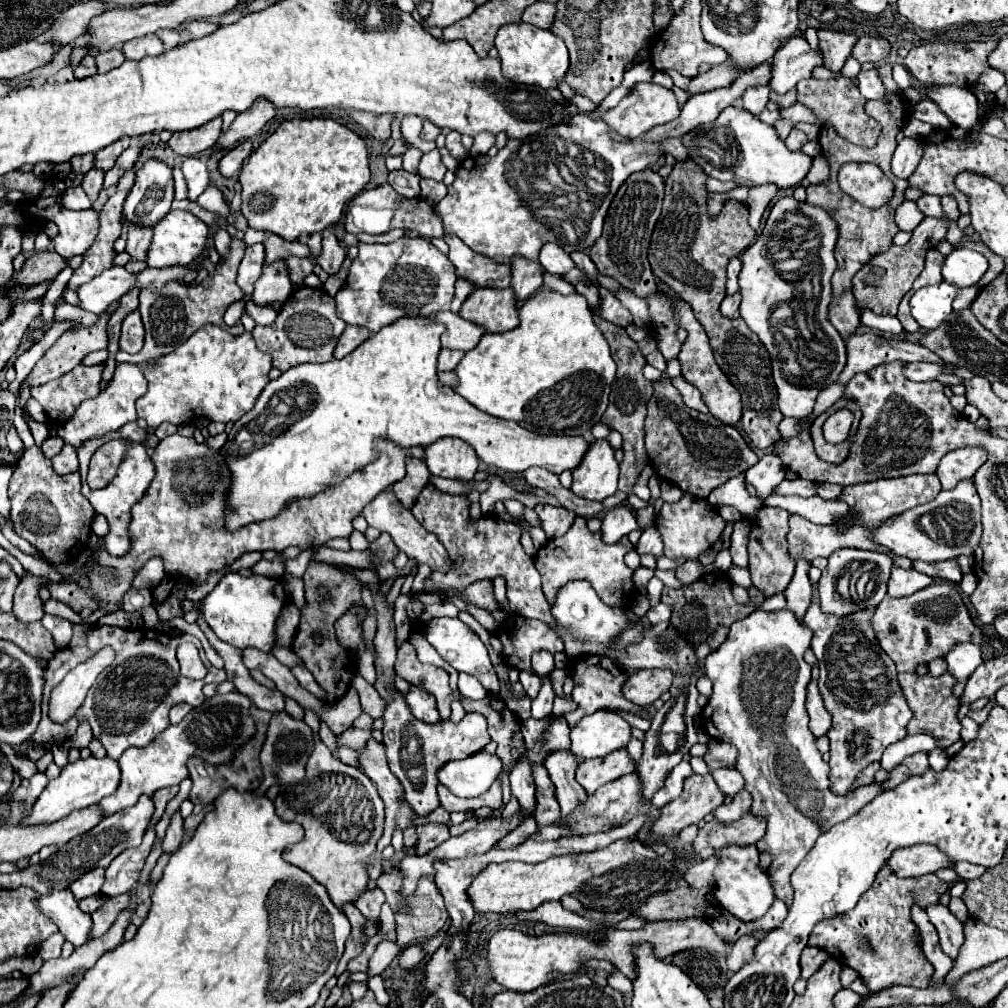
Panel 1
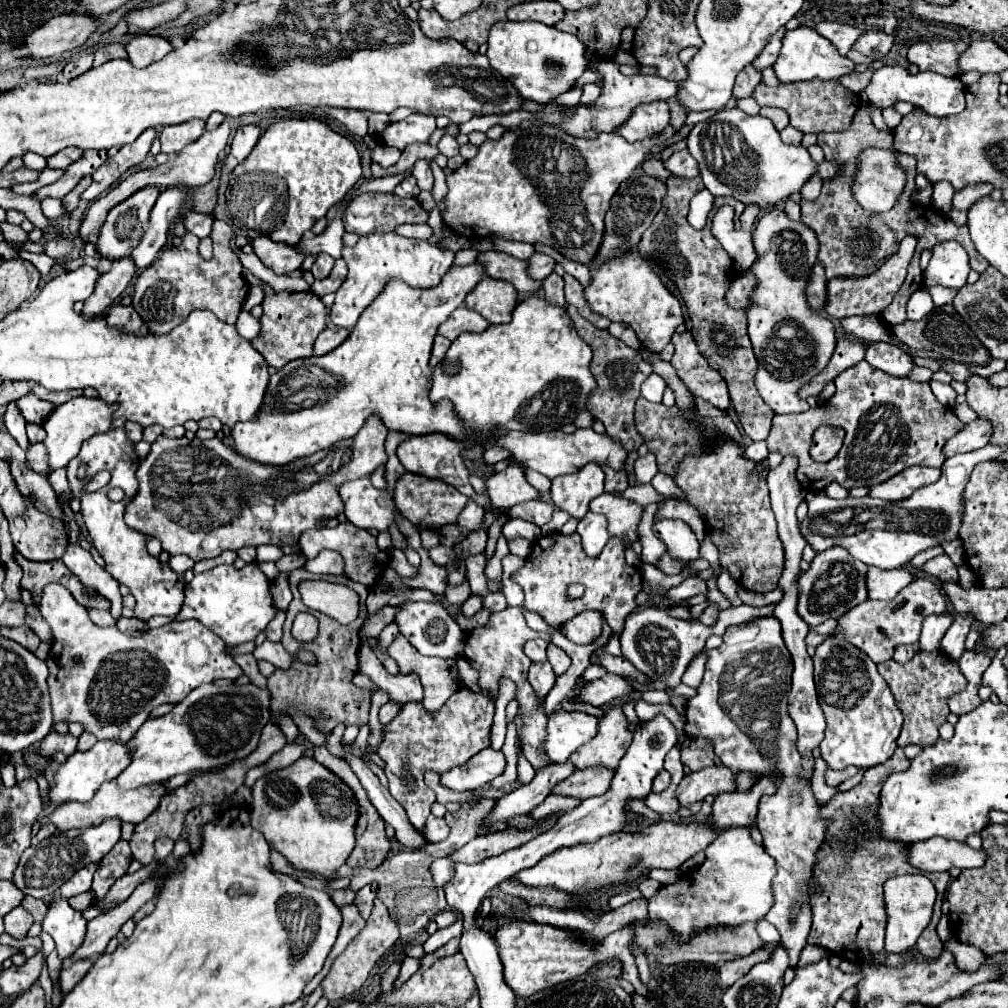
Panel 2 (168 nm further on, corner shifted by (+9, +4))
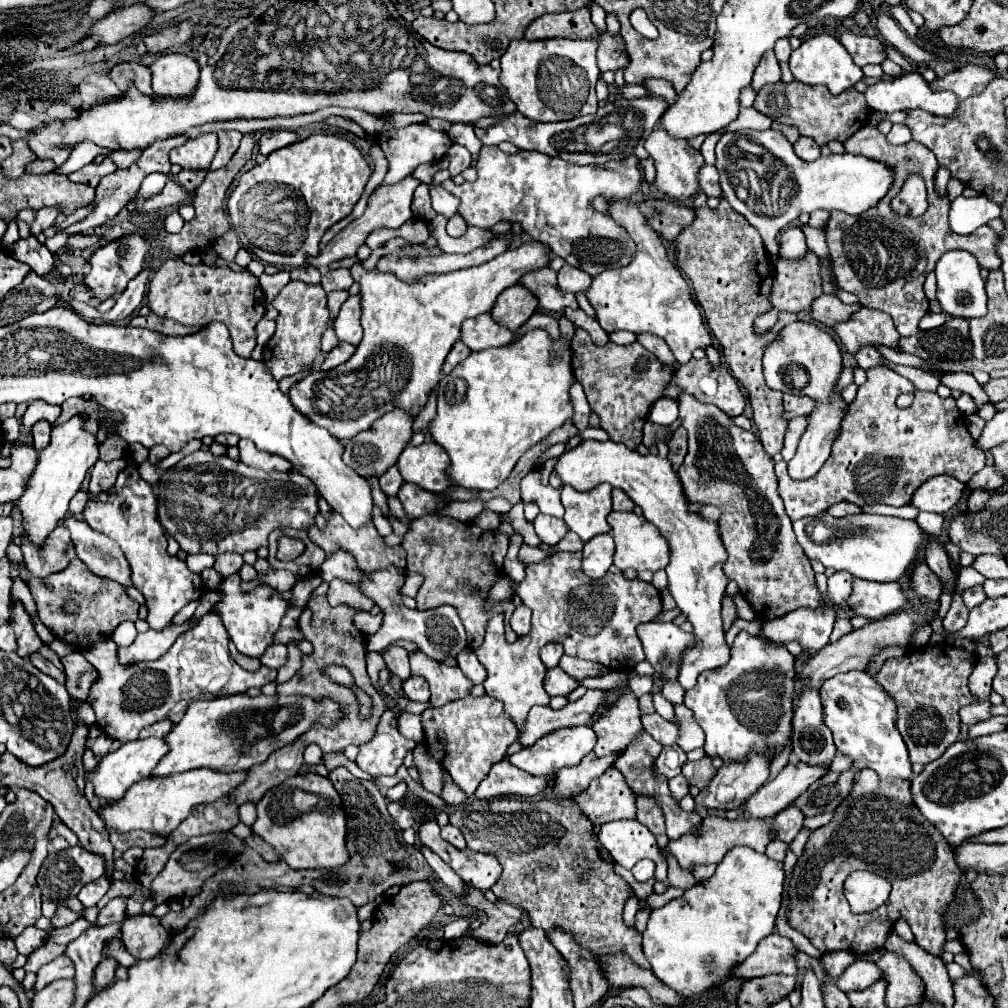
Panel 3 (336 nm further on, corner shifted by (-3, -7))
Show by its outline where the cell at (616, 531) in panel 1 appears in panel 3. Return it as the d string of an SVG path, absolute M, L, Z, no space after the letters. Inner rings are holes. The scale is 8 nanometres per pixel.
M601 534L595 536L593 540L585 542L583 548L583 572L591 578L601 578L613 564L613 536L611 534Z

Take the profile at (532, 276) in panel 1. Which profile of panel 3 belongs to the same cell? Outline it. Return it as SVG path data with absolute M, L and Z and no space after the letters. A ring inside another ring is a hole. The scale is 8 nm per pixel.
M565 264L559 274L557 274L557 284L563 292L585 292L591 284L591 276L585 274L583 270L579 268L573 268L569 264Z

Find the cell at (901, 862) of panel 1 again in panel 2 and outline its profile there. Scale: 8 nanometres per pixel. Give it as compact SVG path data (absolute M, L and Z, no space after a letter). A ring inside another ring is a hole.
M931 837L927 841L919 841L911 847L909 863L919 871L949 871L951 865L959 869L981 867L987 861L985 849L973 849L963 841Z

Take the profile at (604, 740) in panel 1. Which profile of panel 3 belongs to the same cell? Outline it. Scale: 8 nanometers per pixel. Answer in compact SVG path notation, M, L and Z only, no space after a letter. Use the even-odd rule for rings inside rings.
M591 726L561 728L561 730L557 730L557 732L551 732L551 734L543 736L533 746L524 748L517 752L517 754L509 756L507 760L509 760L513 766L517 766L517 768L521 768L521 770L525 770L525 772L529 772L529 774L533 774L533 776L545 776L545 774L553 776L553 774L555 774L557 770L561 770L561 768L569 768L569 766L573 766L573 764L579 764L581 758L587 756L587 754L595 748L595 742L597 742L595 736L597 736L597 734L593 732Z

